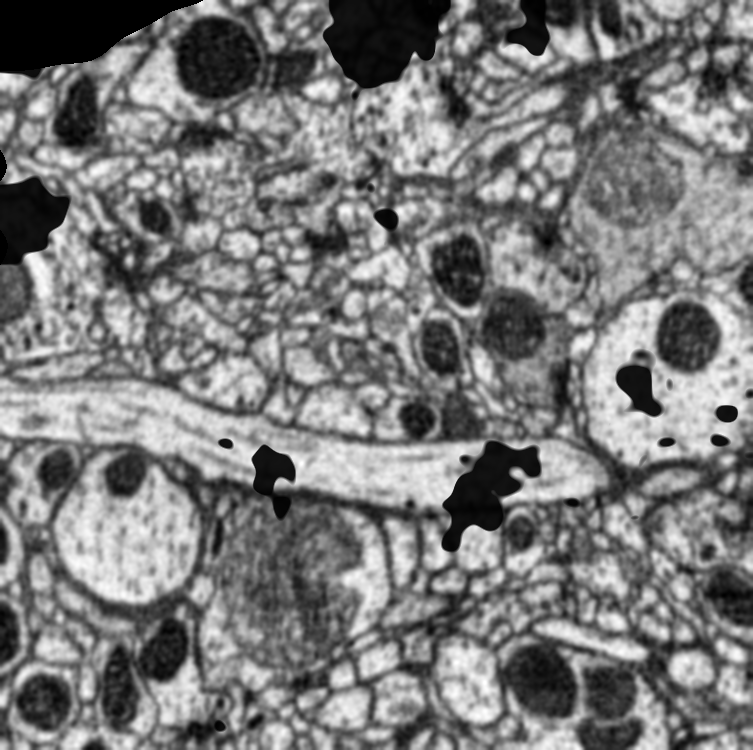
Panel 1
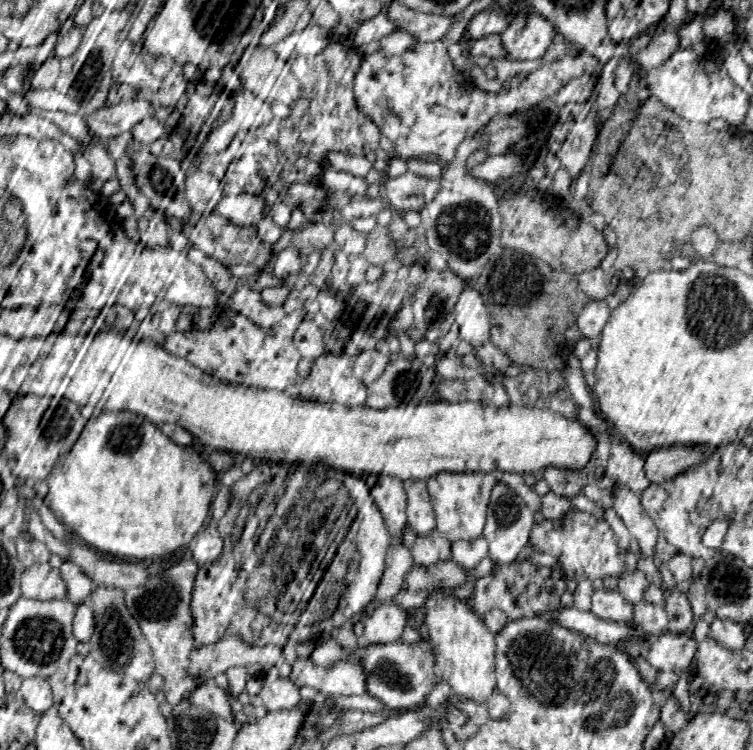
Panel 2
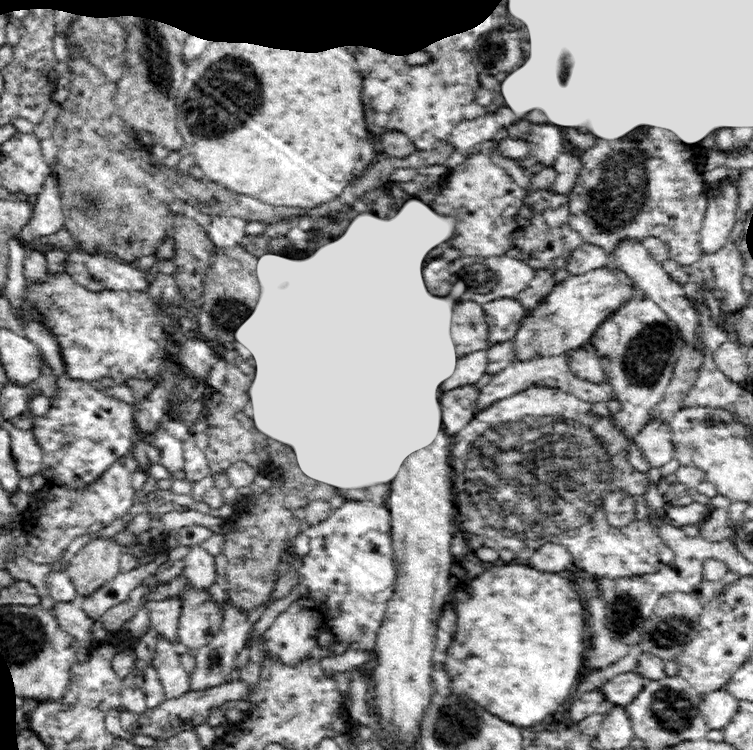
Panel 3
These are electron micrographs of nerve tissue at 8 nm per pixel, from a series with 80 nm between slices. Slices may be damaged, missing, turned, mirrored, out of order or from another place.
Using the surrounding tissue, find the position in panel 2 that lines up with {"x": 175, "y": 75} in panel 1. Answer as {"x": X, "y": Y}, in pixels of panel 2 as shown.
{"x": 181, "y": 21}

